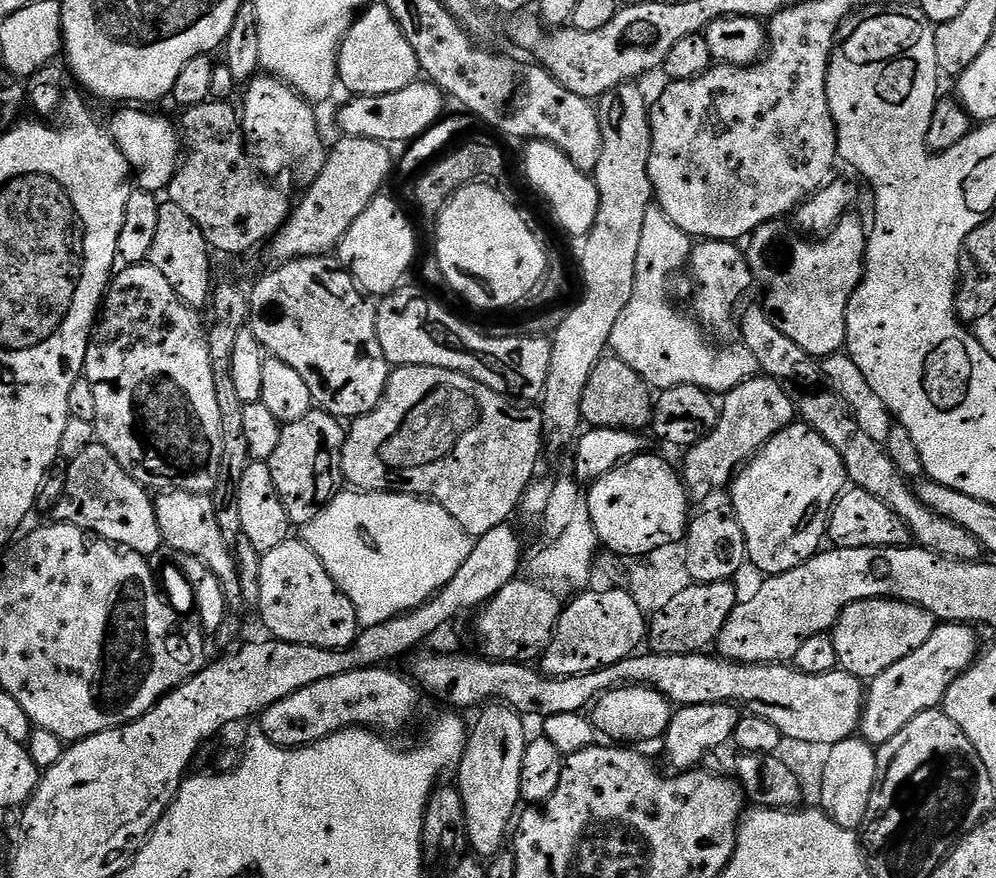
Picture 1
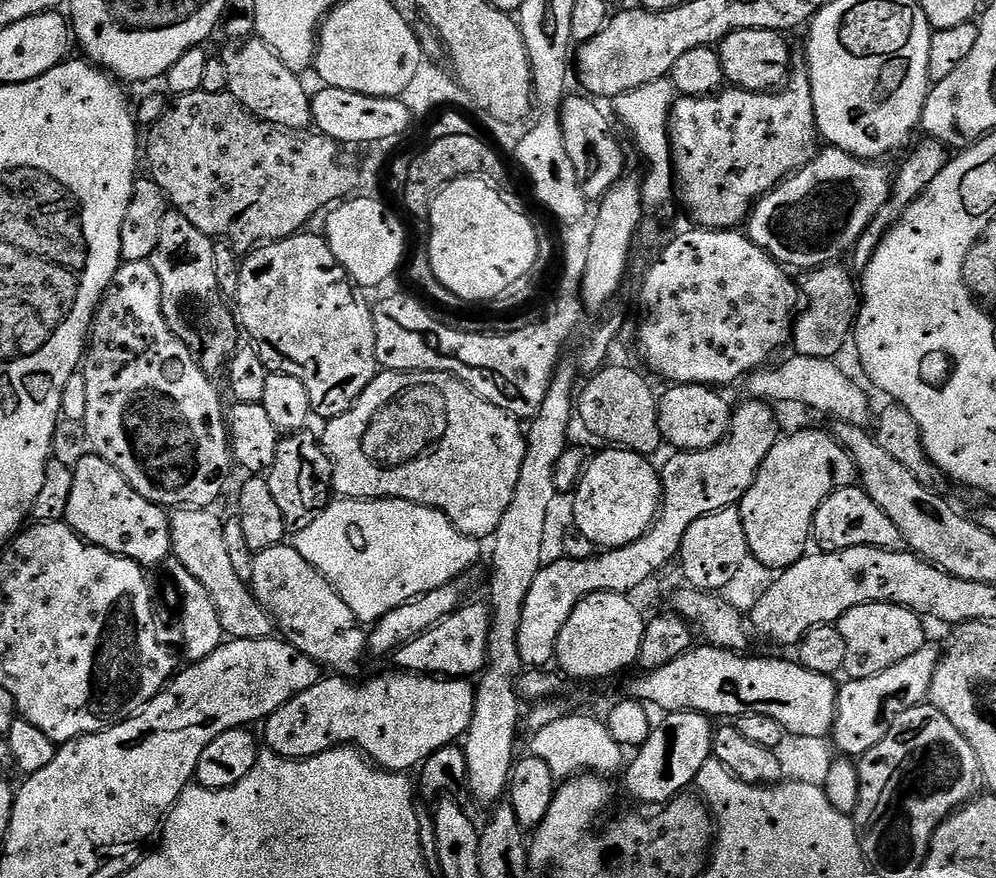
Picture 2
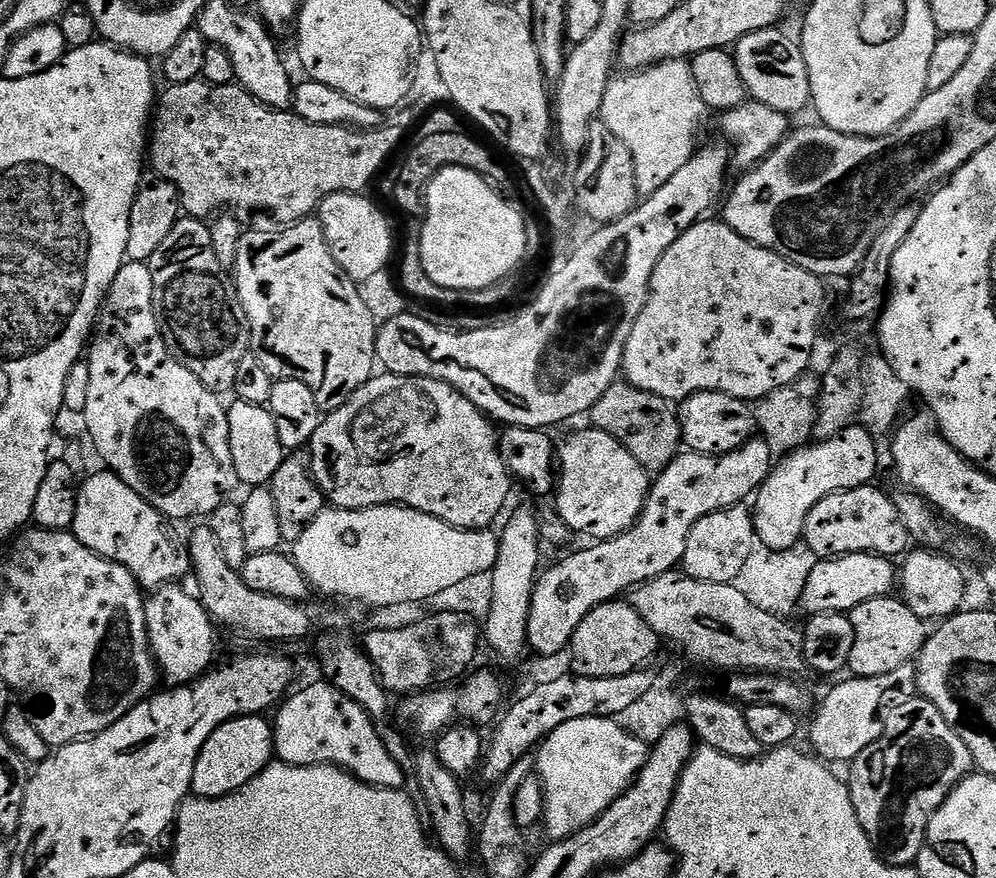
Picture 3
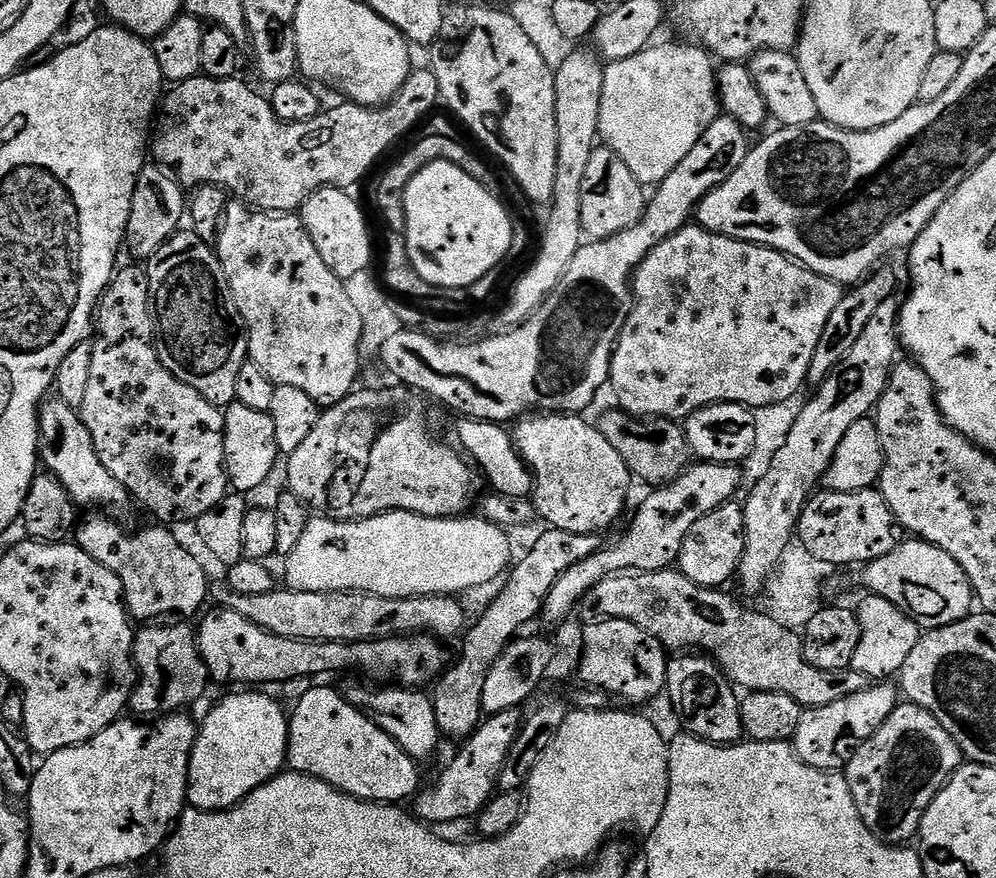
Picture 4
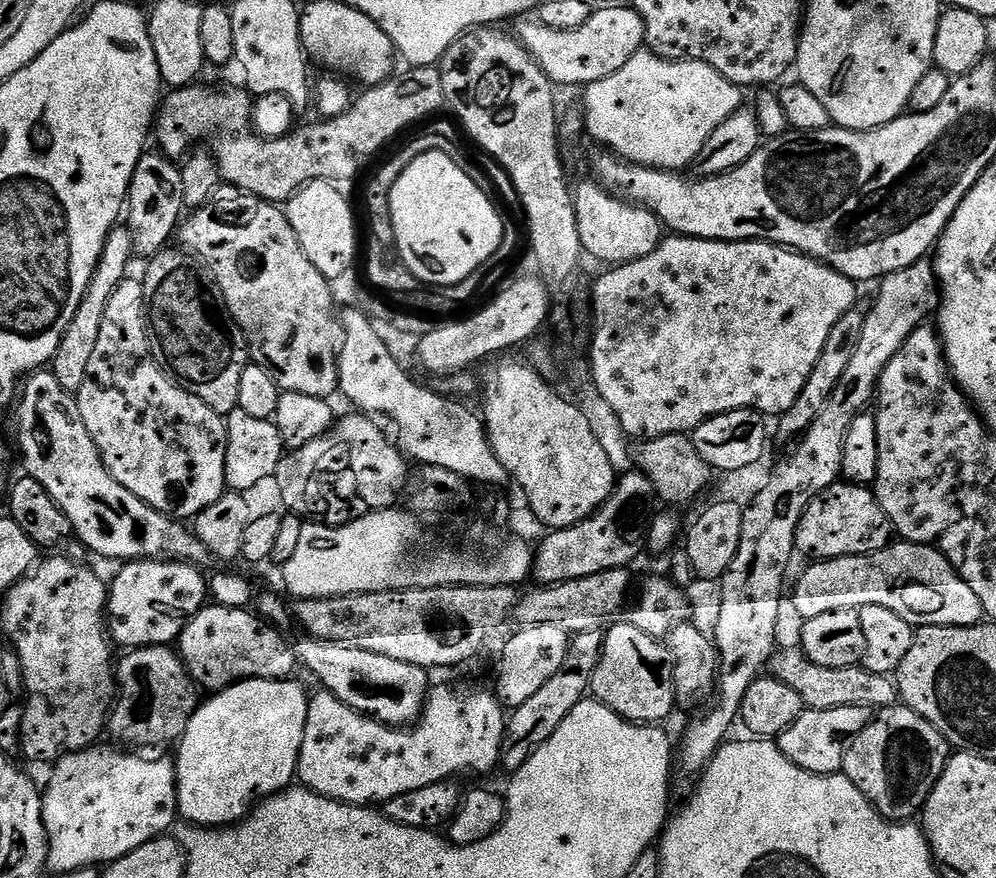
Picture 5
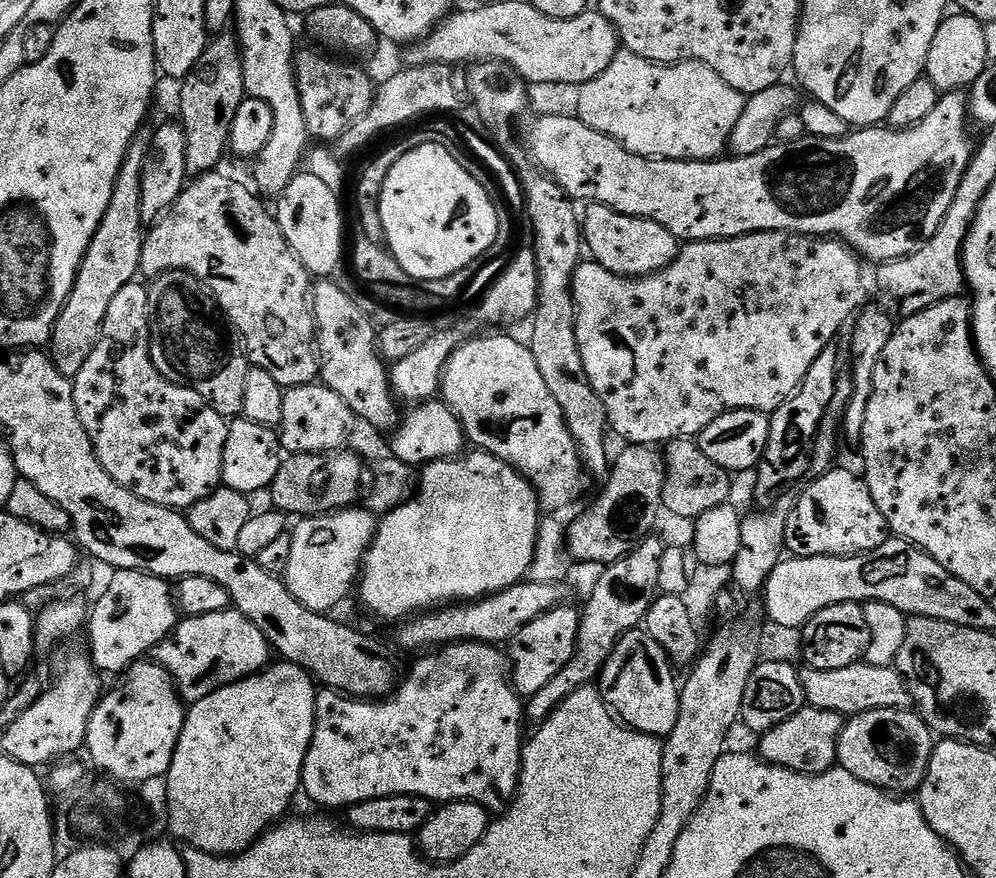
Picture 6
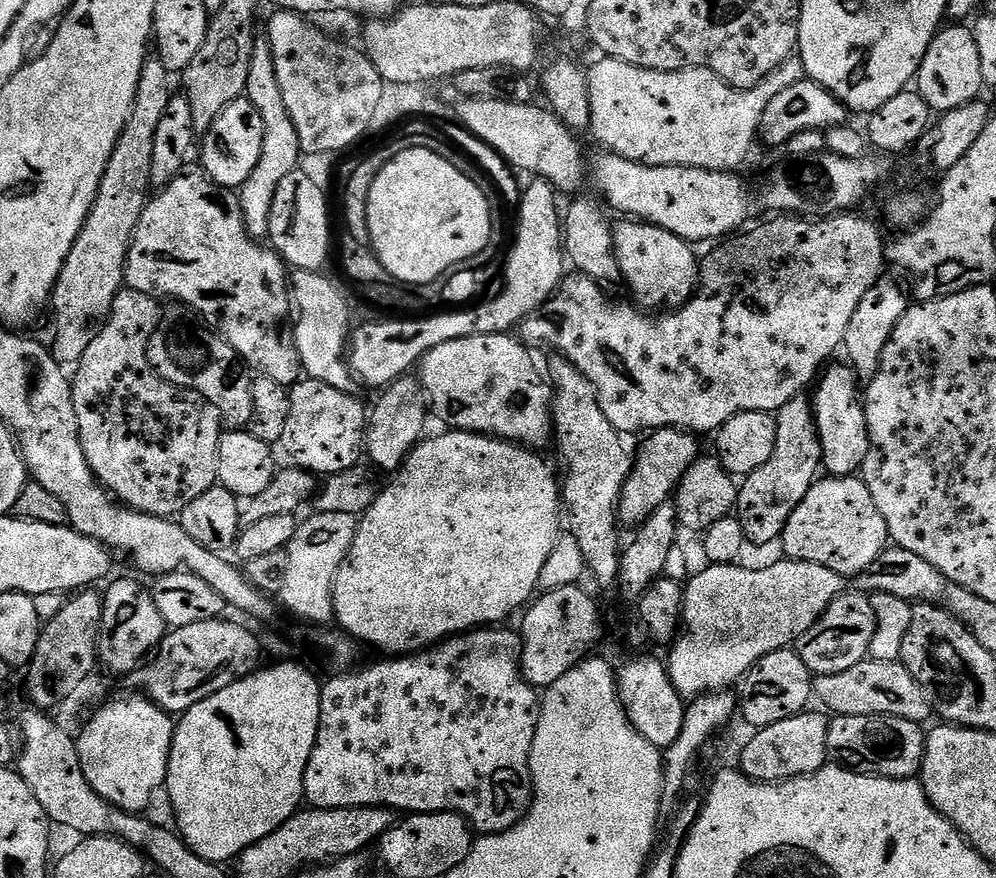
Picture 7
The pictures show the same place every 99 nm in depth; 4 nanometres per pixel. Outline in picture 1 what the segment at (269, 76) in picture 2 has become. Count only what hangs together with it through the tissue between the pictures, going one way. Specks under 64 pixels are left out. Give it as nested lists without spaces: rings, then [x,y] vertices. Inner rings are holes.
[[[257,74],[248,81],[243,92],[242,124],[245,129],[252,128],[252,133],[249,131],[246,136],[251,159],[261,160],[268,168],[285,168],[296,184],[313,184],[318,174],[322,174],[322,166],[326,166],[328,157],[328,148],[316,125],[316,112],[312,109],[315,107],[277,76]],[[264,128],[276,129],[267,132]]]

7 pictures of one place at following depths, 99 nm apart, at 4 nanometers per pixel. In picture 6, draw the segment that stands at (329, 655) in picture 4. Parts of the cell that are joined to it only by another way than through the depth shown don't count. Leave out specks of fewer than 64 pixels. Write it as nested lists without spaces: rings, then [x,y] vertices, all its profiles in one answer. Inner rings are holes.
[[[235,610],[215,612],[214,614],[190,616],[181,621],[181,624],[179,621],[173,627],[172,633],[154,649],[154,660],[172,675],[181,700],[189,705],[198,703],[202,698],[234,682],[244,680],[248,676],[255,676],[257,672],[262,672],[269,667],[273,659],[272,646],[262,634],[262,630],[258,630],[258,626],[254,626],[254,622],[250,622],[250,618],[246,618],[241,612]]]

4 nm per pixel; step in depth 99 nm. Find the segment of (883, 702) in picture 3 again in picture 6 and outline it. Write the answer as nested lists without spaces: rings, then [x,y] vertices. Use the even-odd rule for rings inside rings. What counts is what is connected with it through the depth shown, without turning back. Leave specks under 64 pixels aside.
[[[806,706],[801,712],[794,714],[794,718],[786,718],[782,726],[774,726],[774,730],[759,737],[758,755],[767,764],[789,768],[807,776],[829,772],[837,763],[836,740],[840,737],[845,723],[845,717],[836,712]]]

